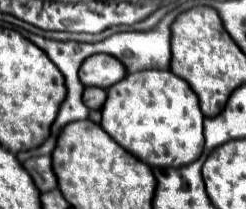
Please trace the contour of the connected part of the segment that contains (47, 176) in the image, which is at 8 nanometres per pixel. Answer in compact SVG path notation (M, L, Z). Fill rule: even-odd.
M51 156L29 158L27 162L23 162L23 168L29 172L35 186L41 192L49 192L49 190L57 188L57 180L55 180L55 174L51 170Z

